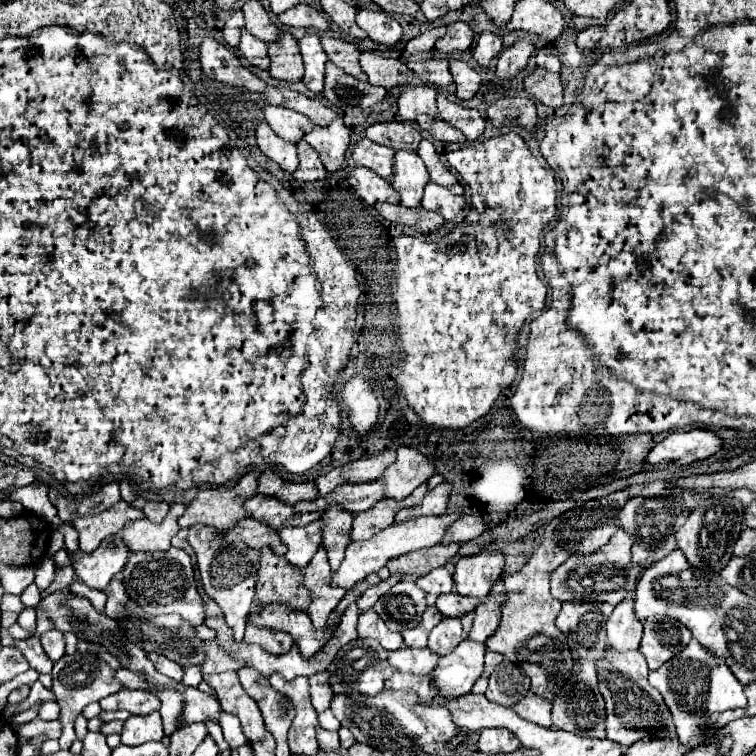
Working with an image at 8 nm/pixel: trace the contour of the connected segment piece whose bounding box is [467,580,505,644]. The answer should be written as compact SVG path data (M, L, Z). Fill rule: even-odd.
M499 580L493 590L489 592L487 598L481 600L481 604L475 608L475 620L469 632L469 640L481 642L485 644L487 638L495 632L495 628L499 626L499 618L501 618L501 606L505 602L505 588L503 582Z

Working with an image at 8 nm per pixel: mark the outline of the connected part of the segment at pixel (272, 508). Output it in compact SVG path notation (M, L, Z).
M259 494L245 502L245 510L251 514L253 520L259 520L273 530L281 530L281 526L291 526L291 524L309 524L313 520L319 520L323 514L323 512L299 514L293 510L293 506L287 506L275 498Z

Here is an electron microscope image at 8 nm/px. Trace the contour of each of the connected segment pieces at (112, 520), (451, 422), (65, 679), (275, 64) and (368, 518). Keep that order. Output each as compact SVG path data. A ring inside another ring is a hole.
M119 500L115 506L95 516L77 518L73 522L73 528L79 532L79 550L93 552L103 538L117 534L127 522L135 522L141 518L143 518L143 512L125 504L123 500Z
M515 130L493 136L489 140L473 140L473 142L465 144L459 150L447 152L445 156L447 156L449 166L461 176L461 180L465 184L465 190L467 190L467 196L471 198L471 208L469 208L469 214L467 214L467 218L463 222L459 222L449 234L445 234L443 238L439 238L435 242L427 242L427 240L405 236L405 234L393 238L393 246L395 246L395 254L397 254L395 306L397 306L397 318L399 318L399 338L401 338L401 346L405 350L405 362L403 362L403 368L401 368L399 376L397 376L397 386L399 386L401 396L407 400L407 404L415 410L415 414L425 424L431 424L431 426L437 426L437 428L459 430L459 428L465 428L471 422L479 420L481 416L485 416L491 410L497 396L501 394L501 390L505 390L515 380L515 374L517 374L517 366L515 366L515 348L517 348L515 338L517 338L517 332L523 326L523 322L535 310L541 310L545 306L547 288L537 276L535 256L537 256L539 246L541 246L541 238L539 238L541 230L543 230L543 226L547 222L553 220L555 210L557 210L557 184L555 184L553 171L549 168L545 159L542 156L538 158L531 154L527 144L523 142L523 138Z
M78 652L73 654L73 656L63 656L59 662L57 662L57 678L53 678L53 688L55 688L55 700L61 708L61 738L59 738L59 744L61 744L61 750L69 750L69 746L73 744L75 740L75 719L87 704L92 702L99 702L101 699L118 692L123 688L122 684L115 678L114 670L105 662L99 661L98 667L94 671L95 675L93 677L93 658L91 654L79 654ZM71 662L73 668L75 668L75 684L71 680Z
M279 30L279 36L275 42L269 44L269 74L279 80L297 82L303 76L303 60L297 48L297 40L285 32Z
M421 484L405 500L381 500L371 510L357 514L353 518L353 526L351 526L351 540L367 540L367 538L375 536L377 532L381 532L383 528L391 526L395 514L401 508L413 508L415 504L419 504L423 500L425 492L427 492L427 484Z

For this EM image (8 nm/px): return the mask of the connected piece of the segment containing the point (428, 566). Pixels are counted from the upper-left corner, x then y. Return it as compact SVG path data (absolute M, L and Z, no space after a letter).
M437 544L431 548L415 550L397 558L391 558L387 562L387 568L391 574L403 574L403 576L425 576L427 572L445 566L451 558L457 556L459 544Z

